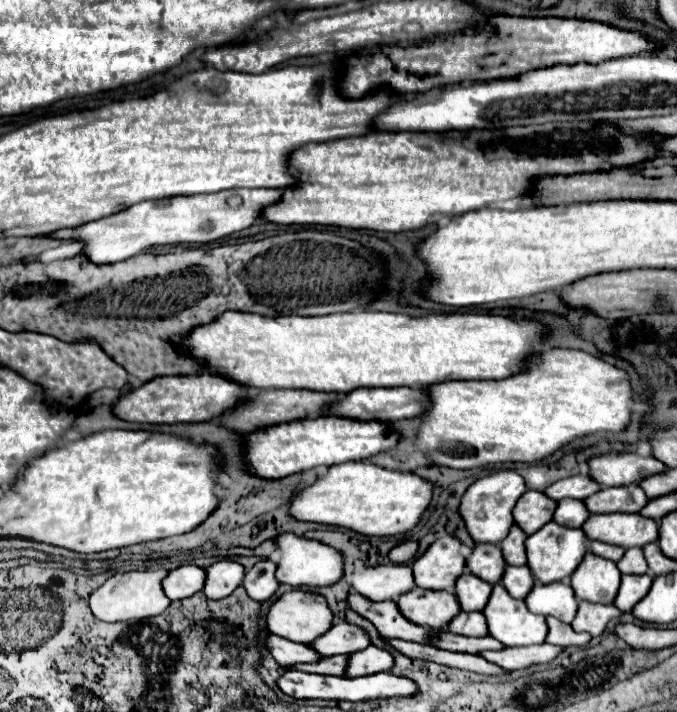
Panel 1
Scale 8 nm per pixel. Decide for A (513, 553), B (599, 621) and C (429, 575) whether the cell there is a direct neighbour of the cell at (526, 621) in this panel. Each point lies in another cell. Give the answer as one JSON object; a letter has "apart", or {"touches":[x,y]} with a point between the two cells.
{"A":"apart","B":"apart","C":"apart"}

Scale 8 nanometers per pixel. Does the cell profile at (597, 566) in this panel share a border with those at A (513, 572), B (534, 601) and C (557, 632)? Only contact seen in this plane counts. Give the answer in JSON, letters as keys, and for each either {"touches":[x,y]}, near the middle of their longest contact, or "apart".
{"A":"apart","B":{"touches":[574,593]},"C":"apart"}

